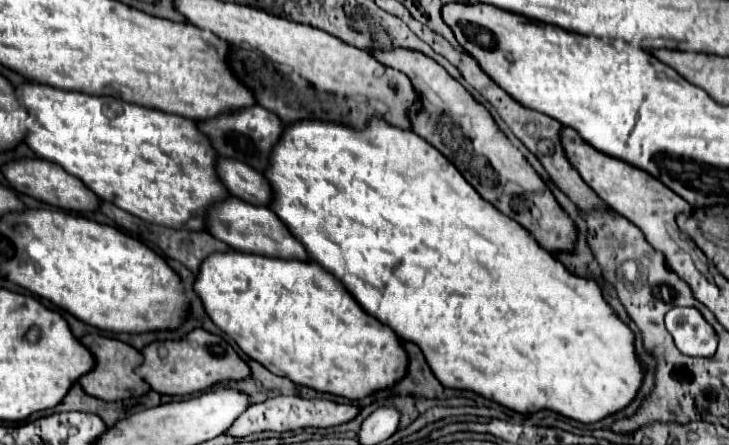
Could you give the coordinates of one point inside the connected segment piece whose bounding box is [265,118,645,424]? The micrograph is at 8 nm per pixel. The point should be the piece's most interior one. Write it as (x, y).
(493, 312)

